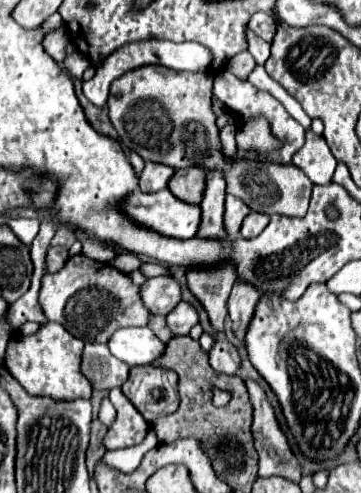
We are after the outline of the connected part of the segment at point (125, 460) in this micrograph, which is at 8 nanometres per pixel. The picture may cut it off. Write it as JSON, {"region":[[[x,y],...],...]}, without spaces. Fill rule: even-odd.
{"region":[[[150,431],[148,437],[144,439],[144,443],[134,445],[134,447],[128,447],[128,449],[106,451],[104,457],[102,457],[102,461],[108,463],[108,465],[112,465],[112,467],[116,467],[116,469],[120,469],[120,471],[124,471],[124,473],[132,473],[132,471],[140,465],[144,453],[146,453],[148,449],[156,447],[156,445],[158,445],[158,441],[156,441],[156,433]]]}

